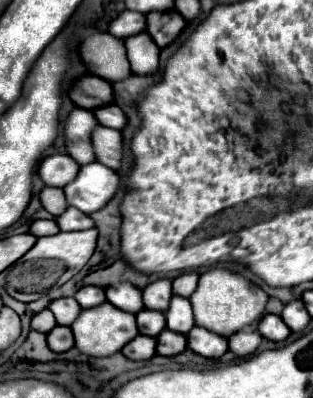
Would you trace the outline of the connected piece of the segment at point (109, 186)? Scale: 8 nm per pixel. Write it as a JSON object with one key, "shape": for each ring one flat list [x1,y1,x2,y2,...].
{"shape":[[98,162,82,166,76,180,64,186,68,206,74,206,84,214,92,214,104,208,106,202,110,202,118,190,120,176]]}

